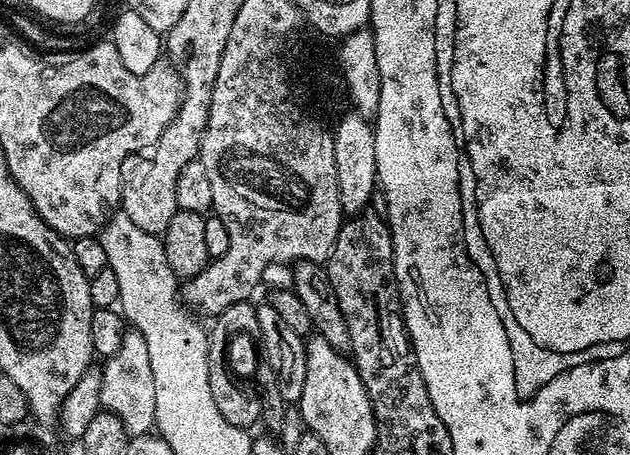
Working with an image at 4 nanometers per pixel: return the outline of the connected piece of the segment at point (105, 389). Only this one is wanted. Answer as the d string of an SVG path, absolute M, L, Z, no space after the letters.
M127 330L123 345L101 364L101 410L110 411L126 426L127 436L149 435L155 430L156 383L152 381L152 365L148 361L148 345L139 331Z

